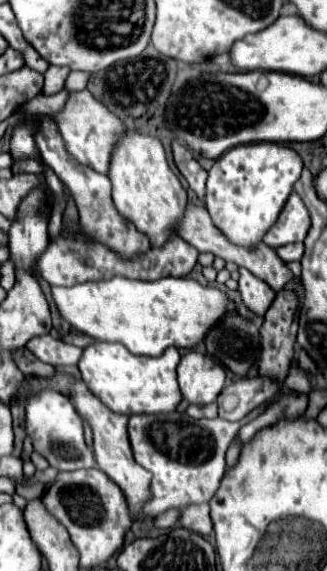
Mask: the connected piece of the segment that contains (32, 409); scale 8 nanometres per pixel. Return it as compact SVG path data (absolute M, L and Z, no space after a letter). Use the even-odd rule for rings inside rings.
M40 391L32 395L26 403L26 433L34 441L34 449L48 459L52 467L58 471L74 471L74 469L92 469L96 465L92 449L84 441L82 417L70 403L70 399L58 391Z

